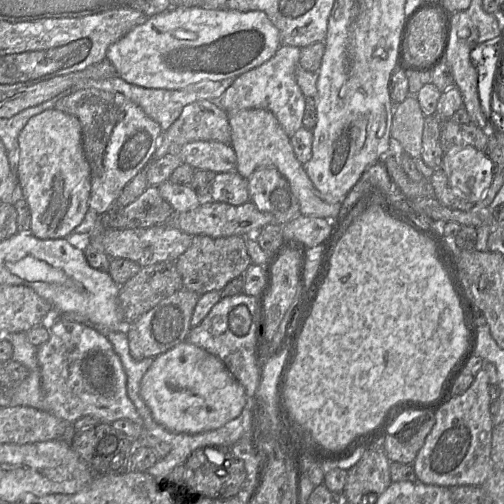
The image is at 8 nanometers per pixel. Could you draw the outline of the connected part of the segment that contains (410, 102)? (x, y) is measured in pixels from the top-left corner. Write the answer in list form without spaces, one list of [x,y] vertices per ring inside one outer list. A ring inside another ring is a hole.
[[[409,93],[403,102],[393,104],[391,126],[391,137],[399,141],[412,159],[421,157],[426,118],[415,95]]]

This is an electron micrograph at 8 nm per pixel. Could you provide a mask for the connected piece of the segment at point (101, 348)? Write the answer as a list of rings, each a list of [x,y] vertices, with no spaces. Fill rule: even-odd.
[[[56,320],[49,331],[48,341],[37,347],[47,411],[69,424],[87,415],[108,423],[129,419],[142,424],[127,393],[126,372],[108,336],[74,320]]]

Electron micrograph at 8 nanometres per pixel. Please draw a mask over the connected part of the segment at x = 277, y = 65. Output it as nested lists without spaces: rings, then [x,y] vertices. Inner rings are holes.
[[[282,45],[276,54],[262,65],[238,76],[218,100],[225,111],[265,109],[274,114],[290,137],[303,127],[306,97],[296,81],[296,69],[301,48]]]

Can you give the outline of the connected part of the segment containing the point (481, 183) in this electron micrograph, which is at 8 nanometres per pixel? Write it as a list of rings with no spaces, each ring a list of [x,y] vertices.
[[[472,146],[444,154],[441,168],[449,185],[472,203],[478,203],[493,181],[493,163],[484,151]]]

